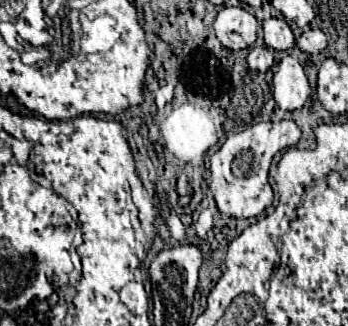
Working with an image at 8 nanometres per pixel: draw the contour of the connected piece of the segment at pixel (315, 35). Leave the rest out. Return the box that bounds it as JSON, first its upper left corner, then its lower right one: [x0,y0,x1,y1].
[297,29,327,55]

